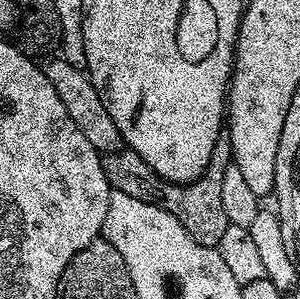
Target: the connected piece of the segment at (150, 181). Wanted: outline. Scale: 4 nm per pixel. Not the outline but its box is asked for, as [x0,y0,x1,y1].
[102,136,232,247]

